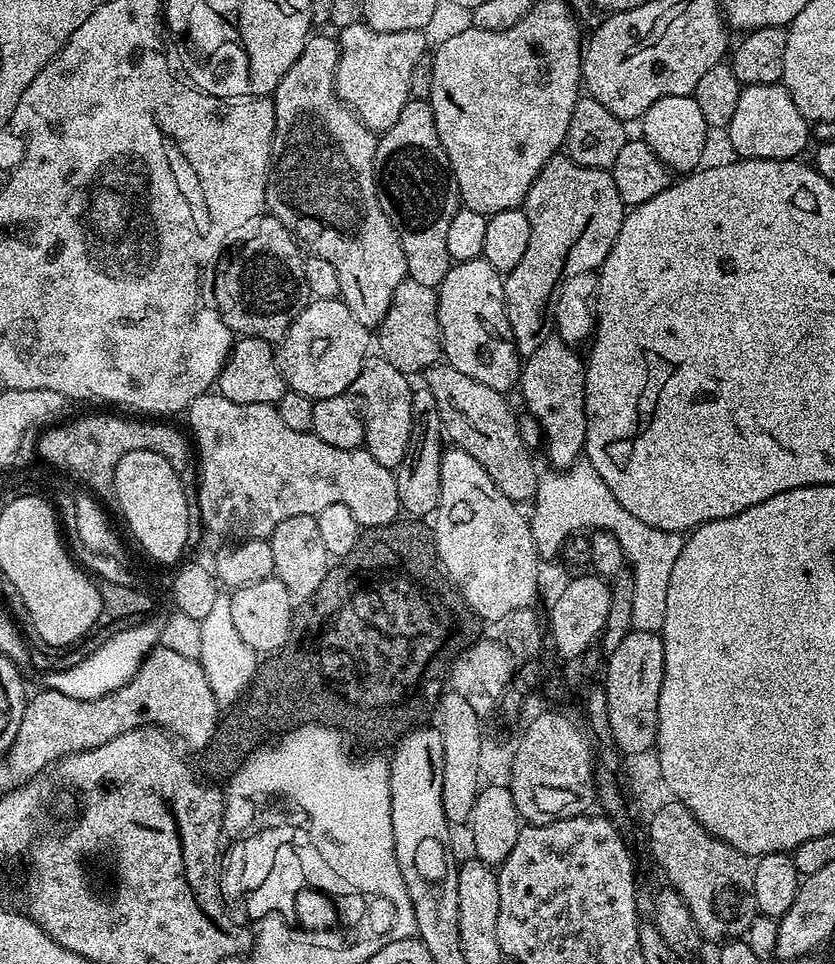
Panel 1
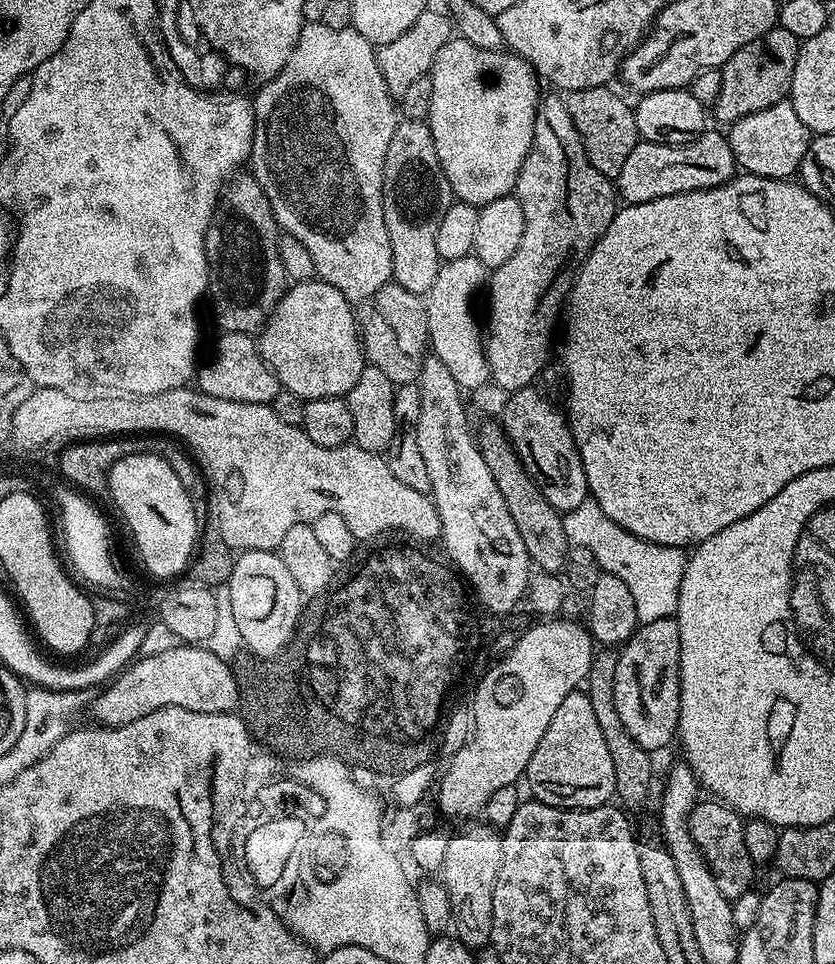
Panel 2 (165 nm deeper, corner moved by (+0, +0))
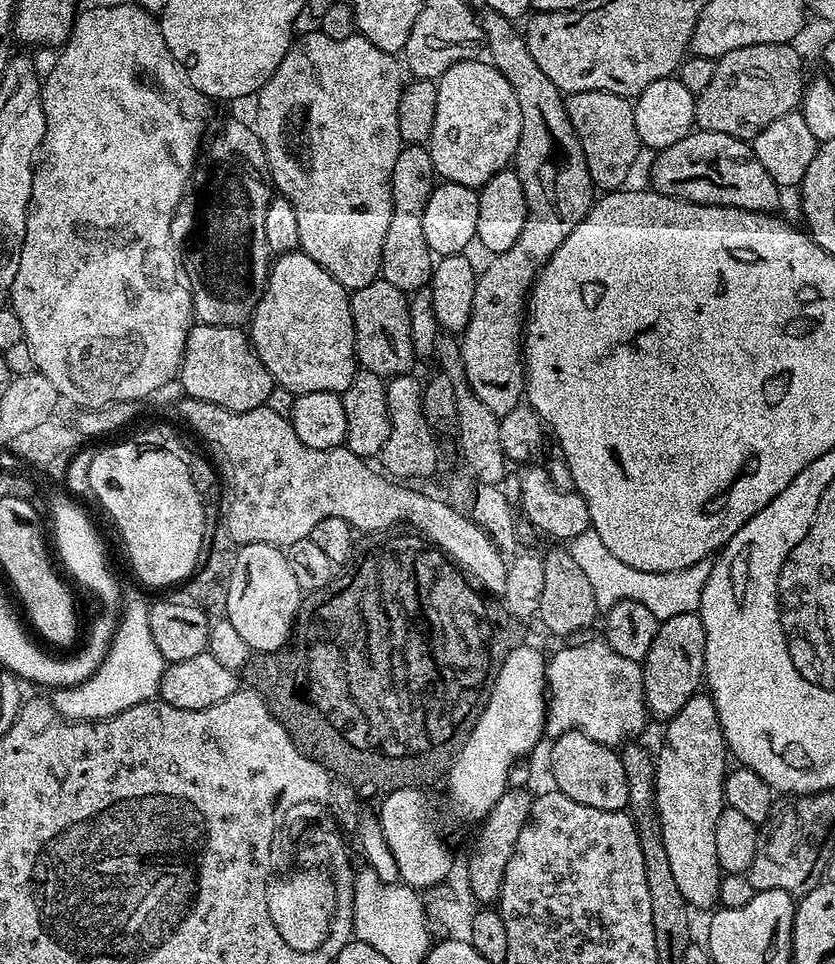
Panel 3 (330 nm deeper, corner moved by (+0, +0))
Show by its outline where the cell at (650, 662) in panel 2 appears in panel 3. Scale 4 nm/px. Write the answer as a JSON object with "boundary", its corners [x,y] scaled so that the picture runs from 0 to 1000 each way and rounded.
{"boundary":[[[837,636],[810,637],[792,644],[788,658],[775,675],[775,683],[769,686],[771,726],[784,746],[804,746],[840,715],[843,705],[844,664],[844,649]]]}

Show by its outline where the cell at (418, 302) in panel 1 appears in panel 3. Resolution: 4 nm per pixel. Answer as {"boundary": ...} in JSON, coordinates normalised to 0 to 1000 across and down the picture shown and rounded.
{"boundary":[[[457,288],[420,304],[422,333],[426,348],[426,377],[448,388],[468,392],[495,385],[493,352],[491,351],[490,308],[477,297],[467,297]]]}

